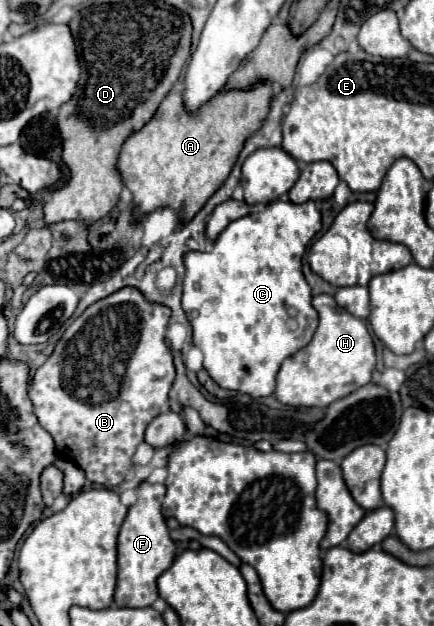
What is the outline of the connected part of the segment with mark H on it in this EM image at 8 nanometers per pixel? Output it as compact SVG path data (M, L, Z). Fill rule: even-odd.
M329 294L315 296L313 308L319 312L319 326L313 340L293 356L285 358L277 372L275 398L287 406L325 408L369 384L375 368L375 346L365 320L359 320L339 308Z

